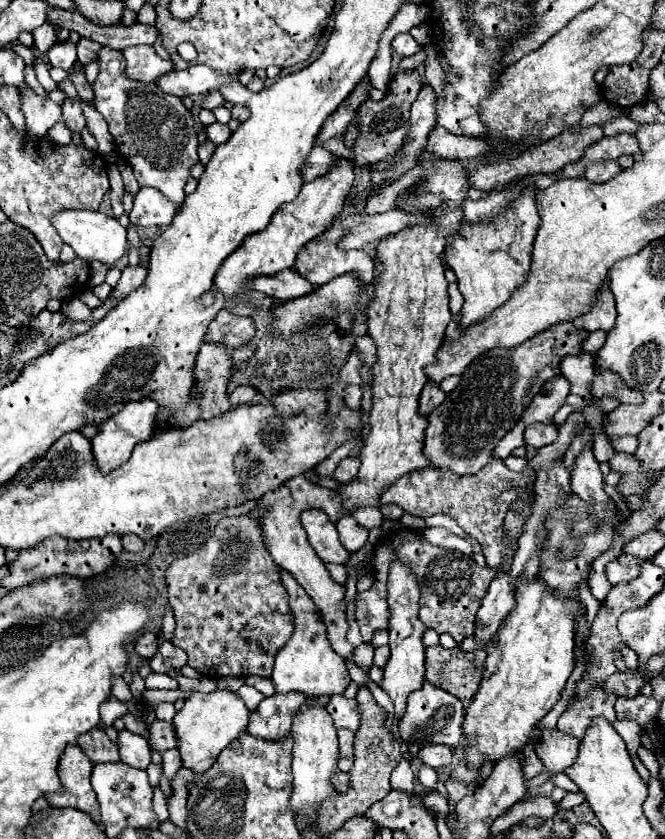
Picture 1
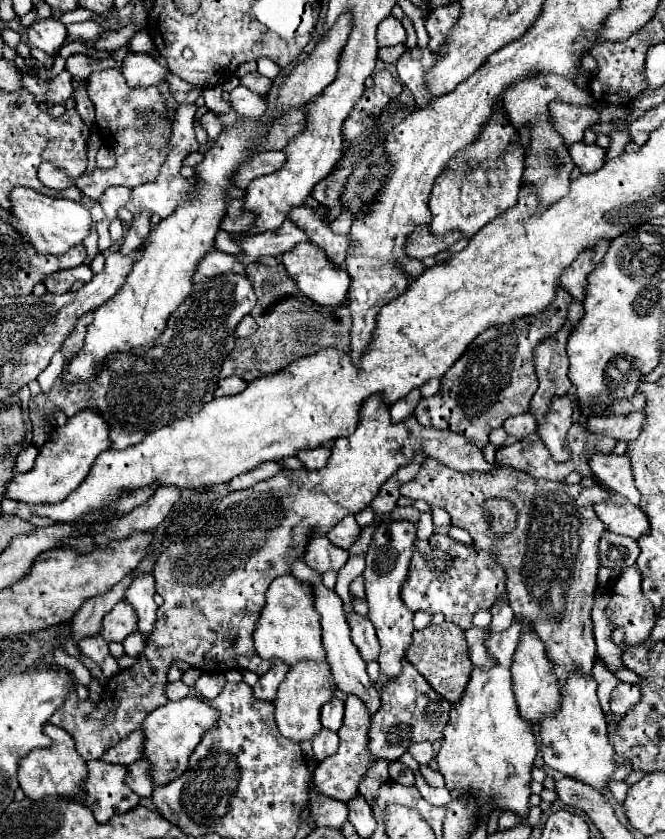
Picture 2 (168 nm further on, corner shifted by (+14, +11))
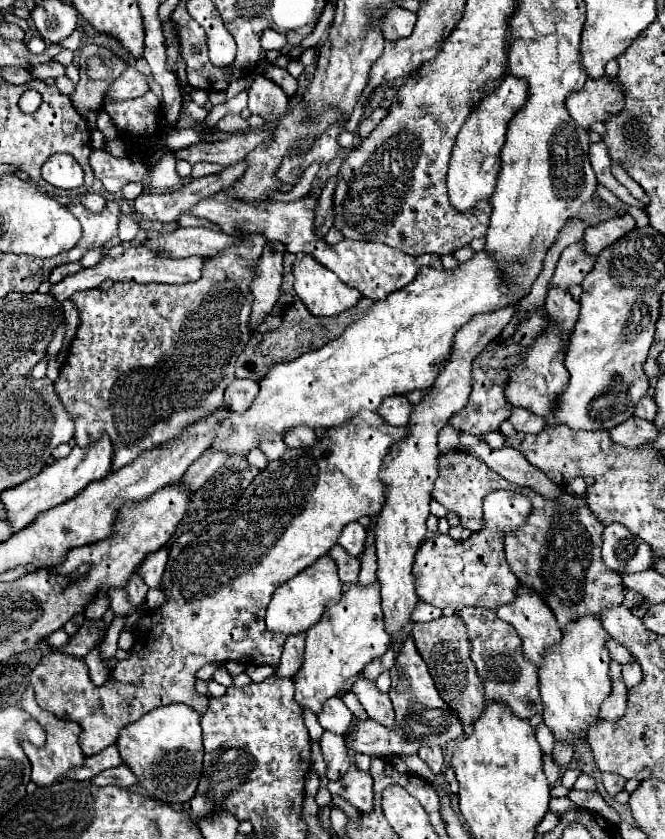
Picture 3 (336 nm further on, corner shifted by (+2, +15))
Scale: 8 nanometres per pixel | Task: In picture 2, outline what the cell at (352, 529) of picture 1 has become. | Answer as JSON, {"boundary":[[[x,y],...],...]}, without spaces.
{"boundary":[[[351,515],[351,517],[345,517],[343,521],[339,521],[339,523],[327,533],[327,539],[329,539],[333,545],[341,547],[341,549],[349,549],[349,547],[357,541],[359,533],[361,533],[361,527],[355,523],[355,517]]]}

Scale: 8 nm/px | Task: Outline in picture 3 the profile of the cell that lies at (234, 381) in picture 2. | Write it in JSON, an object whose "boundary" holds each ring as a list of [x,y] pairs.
{"boundary":[[[235,379],[229,389],[225,389],[225,403],[229,405],[229,409],[243,413],[245,409],[249,409],[249,405],[253,403],[253,399],[259,393],[259,383],[257,381],[249,381],[249,379]]]}

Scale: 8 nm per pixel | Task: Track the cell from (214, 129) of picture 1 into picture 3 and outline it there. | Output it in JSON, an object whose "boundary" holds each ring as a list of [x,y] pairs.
{"boundary":[[[229,113],[229,115],[225,115],[223,119],[219,119],[217,129],[219,129],[221,133],[229,133],[229,135],[231,135],[231,133],[247,131],[249,125],[247,125],[247,121],[245,121],[241,115],[233,115],[233,113]]]}

